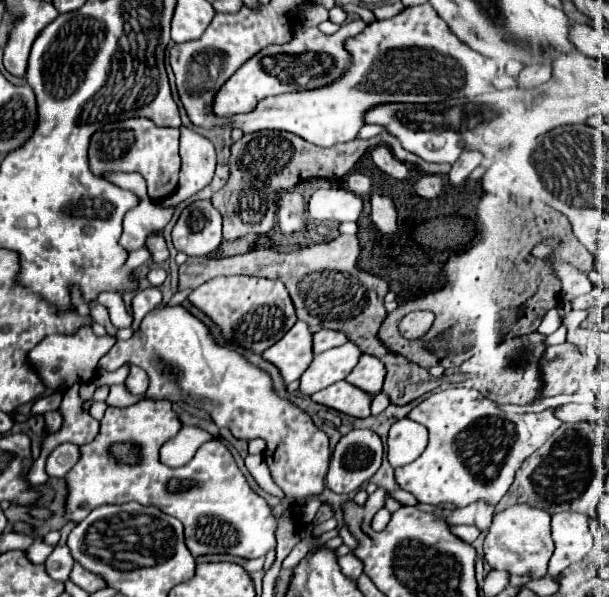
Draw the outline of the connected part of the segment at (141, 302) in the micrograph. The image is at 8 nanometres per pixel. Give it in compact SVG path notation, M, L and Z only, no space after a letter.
M148 287L136 292L132 300L133 322L131 328L137 331L139 325L149 311L153 310L162 301L162 293L157 287Z

